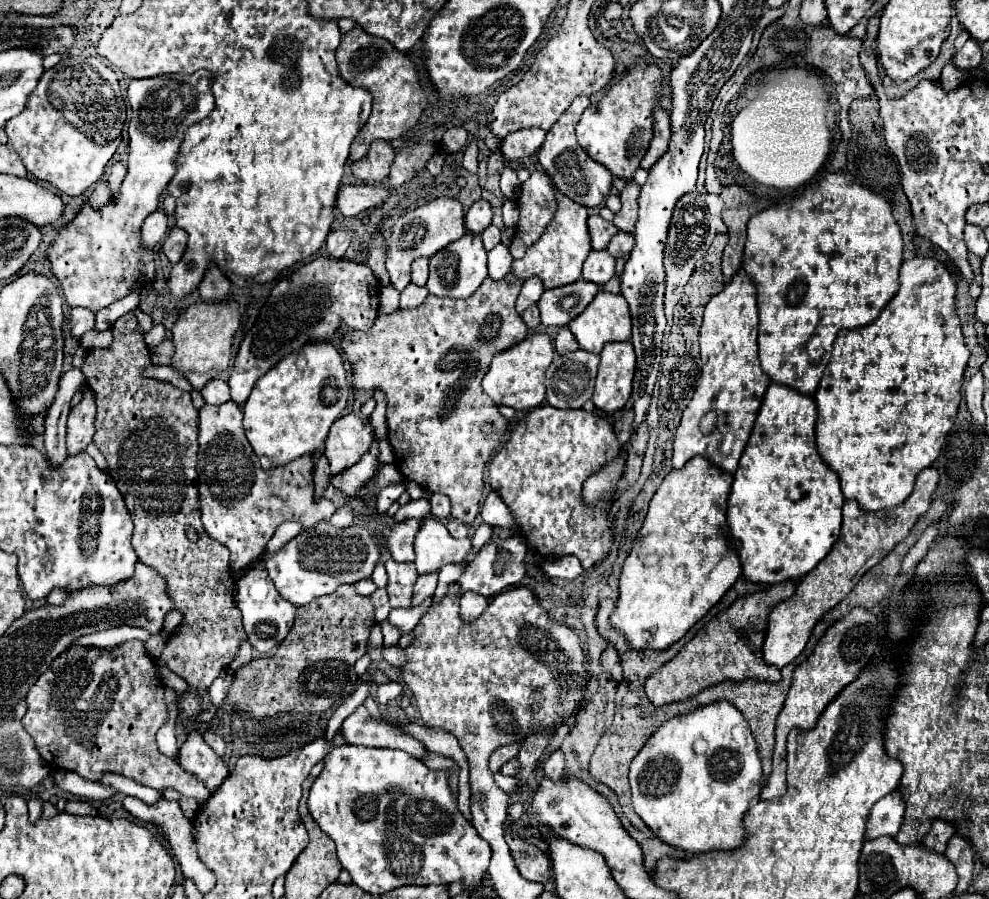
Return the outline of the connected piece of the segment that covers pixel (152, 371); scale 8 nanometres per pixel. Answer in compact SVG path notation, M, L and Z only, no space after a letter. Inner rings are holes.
M152 366L143 371L145 377L154 377L172 383L177 388L190 392L193 390L191 384L181 377L177 370L172 366Z

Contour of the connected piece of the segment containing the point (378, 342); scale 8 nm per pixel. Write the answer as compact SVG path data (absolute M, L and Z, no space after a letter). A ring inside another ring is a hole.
M508 273L504 279L486 279L474 295L468 299L448 299L434 297L428 299L412 311L396 311L392 315L378 315L374 329L370 333L350 331L342 337L340 349L352 367L352 385L360 393L382 391L388 401L386 423L388 441L394 449L394 459L400 473L416 481L422 489L432 493L444 493L452 501L452 517L464 523L472 523L478 517L482 489L484 489L484 469L508 435L508 419L498 411L496 403L482 391L480 381L488 373L490 361L498 351L504 351L520 343L528 335L528 327L516 313L514 303L520 293L522 279ZM492 421L498 429L494 439L484 439L480 425Z

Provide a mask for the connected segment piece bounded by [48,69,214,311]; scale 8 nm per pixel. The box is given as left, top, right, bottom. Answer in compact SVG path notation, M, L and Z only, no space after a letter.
M202 69L192 75L162 75L162 77L130 81L128 85L128 99L132 107L132 119L128 123L130 157L128 157L128 173L120 189L120 199L114 207L112 203L106 203L100 211L92 209L90 205L84 205L74 217L74 221L70 221L66 227L60 229L58 237L48 249L52 271L60 279L60 287L64 291L68 305L86 307L90 311L100 311L108 307L110 303L128 295L128 291L134 287L150 287L154 279L154 263L152 263L154 257L152 257L152 251L144 249L140 241L140 225L150 213L158 209L158 199L176 173L176 159L178 159L186 129L194 125L196 121L206 119L210 111L214 109L212 91L200 91L196 87L200 79L212 81L212 75L206 69Z

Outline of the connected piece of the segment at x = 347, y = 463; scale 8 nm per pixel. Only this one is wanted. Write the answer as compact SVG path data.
M360 413L340 417L328 433L324 455L330 461L332 475L352 467L374 439L372 425Z

